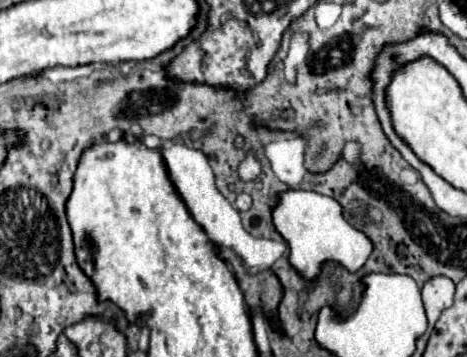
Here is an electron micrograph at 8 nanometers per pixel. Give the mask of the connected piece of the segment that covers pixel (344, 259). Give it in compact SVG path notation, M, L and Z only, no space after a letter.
M287 190L279 196L279 204L273 210L273 222L277 232L289 242L289 260L307 280L315 280L325 262L337 262L349 272L357 272L369 258L373 244L357 228L353 228L341 212L337 200L307 190Z

